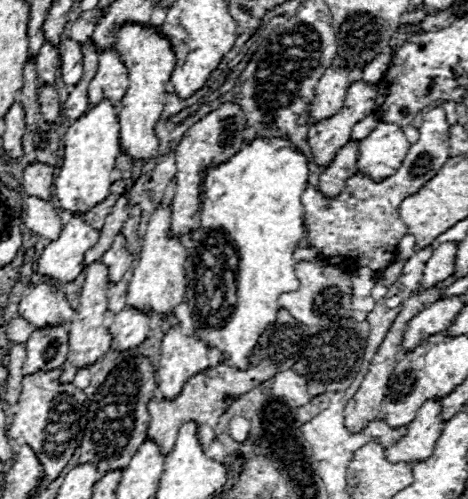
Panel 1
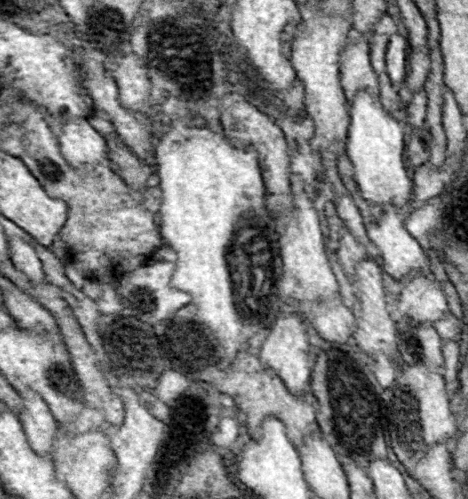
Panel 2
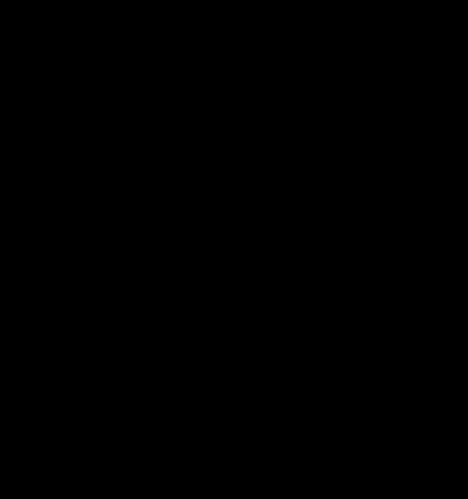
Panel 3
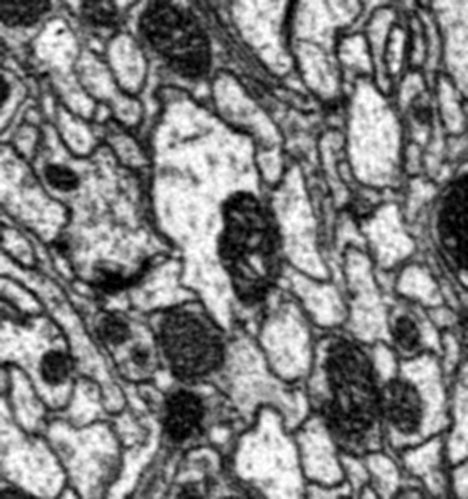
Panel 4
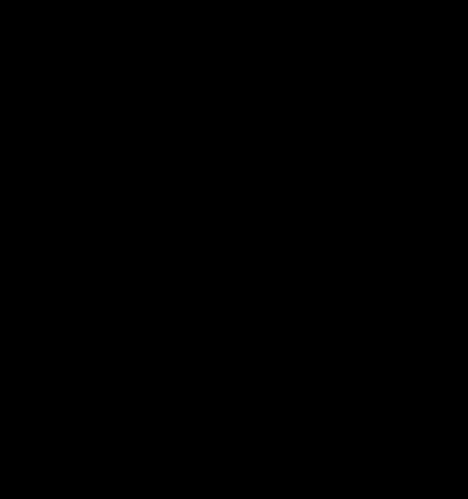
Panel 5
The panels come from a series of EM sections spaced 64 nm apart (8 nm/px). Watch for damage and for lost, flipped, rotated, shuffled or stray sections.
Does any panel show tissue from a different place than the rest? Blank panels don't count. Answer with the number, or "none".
none

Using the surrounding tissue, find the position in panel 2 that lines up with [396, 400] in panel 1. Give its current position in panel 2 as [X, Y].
[71, 400]

